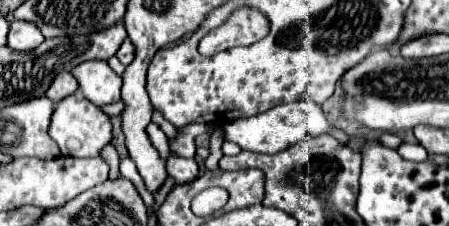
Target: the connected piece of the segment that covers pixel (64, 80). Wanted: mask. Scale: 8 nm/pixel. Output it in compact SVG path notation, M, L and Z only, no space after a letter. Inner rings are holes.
M59 73L55 77L55 81L51 83L51 87L47 91L47 97L57 103L57 101L69 97L71 93L75 93L77 89L79 89L79 83L77 83L77 79L71 73Z

